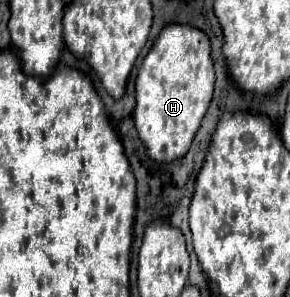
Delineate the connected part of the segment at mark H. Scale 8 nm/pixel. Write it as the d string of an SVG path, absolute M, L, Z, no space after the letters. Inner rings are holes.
M170 23L166 29L160 31L150 53L144 57L136 77L136 107L132 117L138 137L142 139L142 143L148 149L148 155L154 161L164 163L186 155L200 127L200 121L212 101L212 91L214 91L214 61L210 55L210 37L198 27Z

